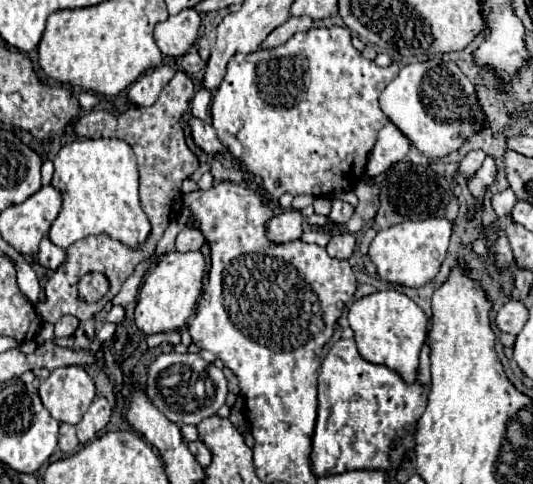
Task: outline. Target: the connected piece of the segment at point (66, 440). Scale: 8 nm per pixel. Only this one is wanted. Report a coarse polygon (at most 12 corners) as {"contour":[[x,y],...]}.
{"contour":[[63,423],[59,427],[59,449],[75,453],[79,447],[75,427]]}

